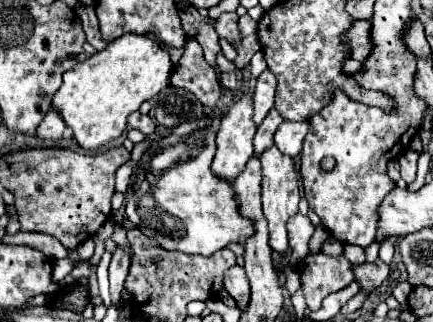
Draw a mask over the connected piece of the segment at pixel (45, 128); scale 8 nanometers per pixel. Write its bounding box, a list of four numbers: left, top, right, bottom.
[38,107,66,141]

